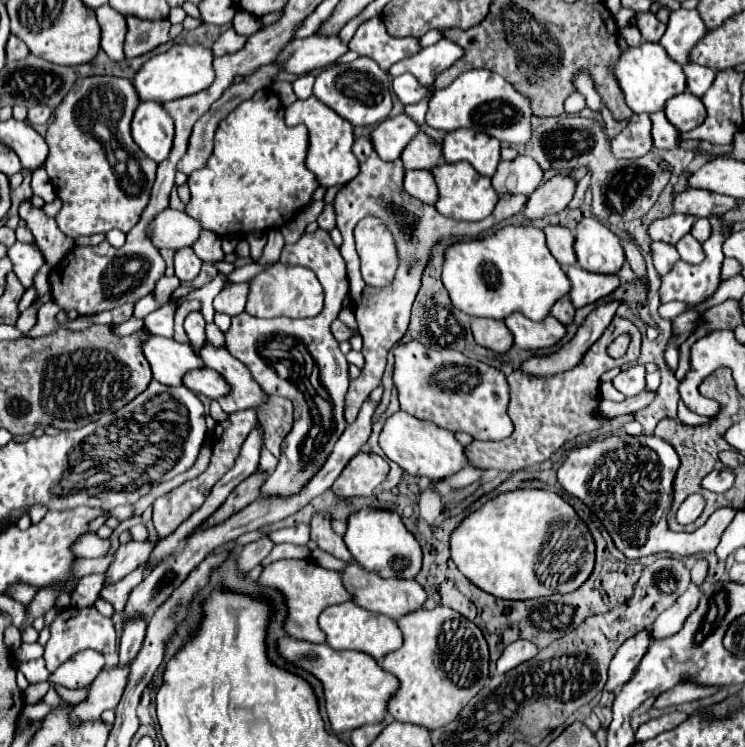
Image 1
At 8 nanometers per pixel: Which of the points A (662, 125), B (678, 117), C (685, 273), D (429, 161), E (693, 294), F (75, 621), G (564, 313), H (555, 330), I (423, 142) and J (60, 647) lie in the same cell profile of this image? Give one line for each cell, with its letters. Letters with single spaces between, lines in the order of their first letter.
A
B
C E
D I
F J
G
H

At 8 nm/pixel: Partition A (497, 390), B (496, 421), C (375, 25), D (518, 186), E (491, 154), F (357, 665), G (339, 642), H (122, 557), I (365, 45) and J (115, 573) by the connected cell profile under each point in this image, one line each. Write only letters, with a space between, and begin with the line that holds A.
A B
C I
D
E
F
G
H J

